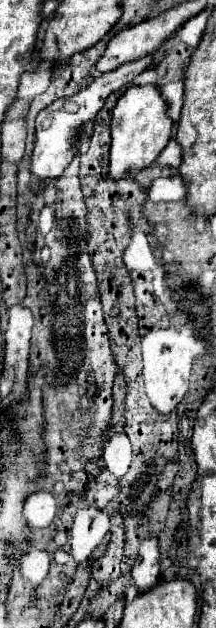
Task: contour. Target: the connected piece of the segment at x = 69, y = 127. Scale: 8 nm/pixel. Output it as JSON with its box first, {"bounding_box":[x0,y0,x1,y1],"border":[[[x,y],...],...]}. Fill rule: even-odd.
{"bounding_box":[32,55,152,179],"border":[[[148,55],[146,59],[136,59],[132,63],[124,63],[116,69],[96,77],[90,83],[90,87],[82,89],[78,95],[56,99],[44,111],[40,111],[36,117],[36,145],[34,145],[34,153],[32,153],[32,173],[38,179],[52,179],[52,177],[62,175],[62,171],[66,169],[66,165],[70,163],[74,153],[80,149],[80,143],[88,135],[92,135],[94,119],[96,119],[98,111],[104,107],[106,97],[110,93],[118,91],[120,87],[132,83],[132,79],[136,75],[140,75],[150,63],[152,63],[152,55]]]}

